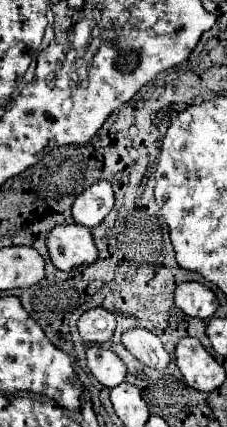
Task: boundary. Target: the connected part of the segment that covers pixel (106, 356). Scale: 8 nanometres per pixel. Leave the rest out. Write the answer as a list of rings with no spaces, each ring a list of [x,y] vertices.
[[[103,347],[87,349],[87,367],[95,375],[95,379],[109,389],[123,383],[127,375],[125,363],[113,351]]]

